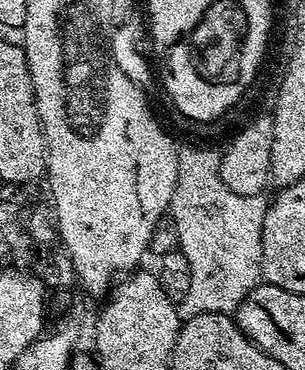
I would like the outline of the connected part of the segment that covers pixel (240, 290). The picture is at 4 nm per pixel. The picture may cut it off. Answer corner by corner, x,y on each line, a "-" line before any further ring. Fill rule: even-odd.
181,147
179,154
180,182
178,194
172,198
170,219
180,230
179,251
184,252
186,262
190,262
190,291
186,293
186,298
178,302
180,315
187,318
198,314
235,313
246,294
250,294
250,290
254,290
262,280
262,222
269,201
263,195
234,194
234,190
230,190
230,186
226,186
220,177
219,151

